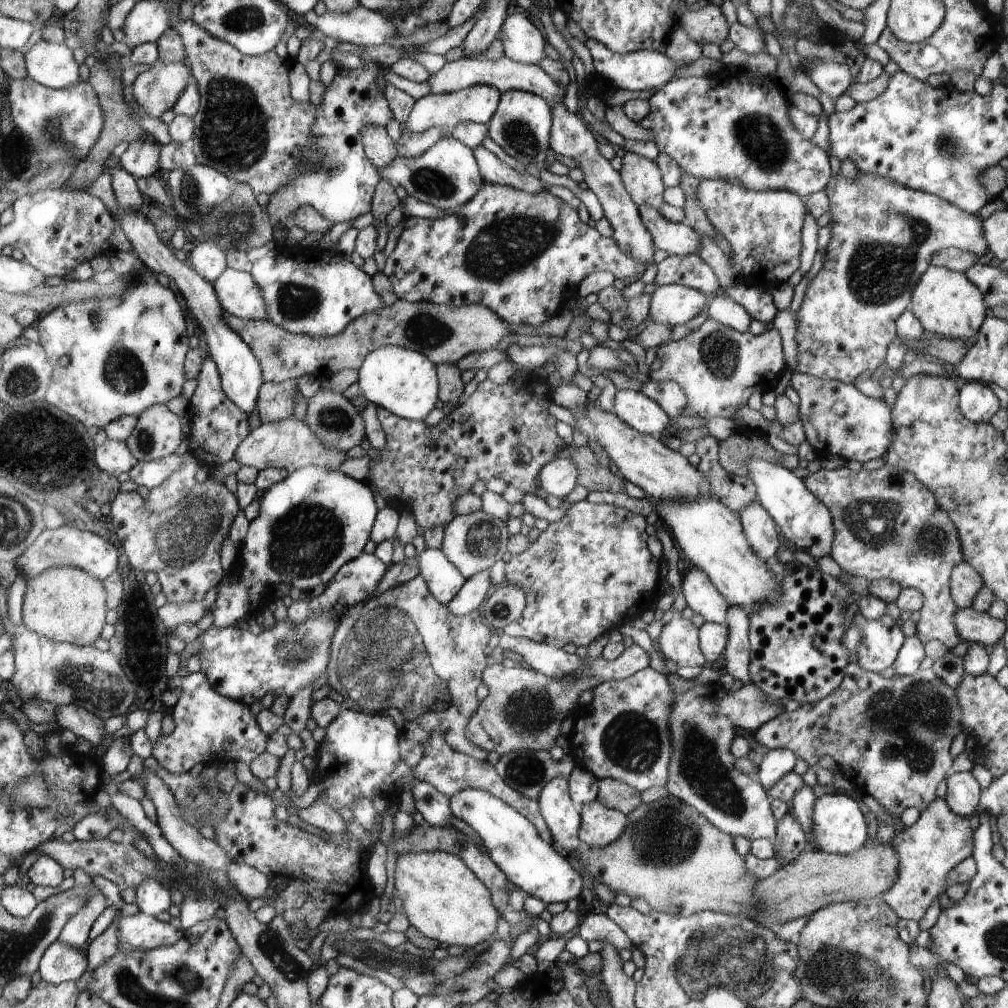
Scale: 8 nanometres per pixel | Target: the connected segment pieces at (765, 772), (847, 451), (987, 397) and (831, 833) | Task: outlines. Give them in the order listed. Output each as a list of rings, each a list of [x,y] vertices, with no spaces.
[[[786,747],[770,749],[760,761],[756,780],[768,792],[785,774],[793,770],[796,759],[797,756],[793,753],[793,750]]]
[[[806,373],[792,375],[792,387],[800,397],[799,420],[802,423],[805,440],[815,450],[818,457],[840,456],[848,462],[868,462],[872,458],[880,458],[889,450],[893,443],[893,409],[888,407],[884,399],[875,399],[862,394],[853,383],[845,383],[839,380],[822,379]]]
[[[978,381],[961,383],[959,409],[970,422],[988,422],[1000,408],[998,397],[986,383]]]
[[[827,792],[815,800],[814,806],[811,842],[814,842],[818,849],[827,853],[845,855],[865,846],[868,840],[868,824],[860,806],[850,796]]]

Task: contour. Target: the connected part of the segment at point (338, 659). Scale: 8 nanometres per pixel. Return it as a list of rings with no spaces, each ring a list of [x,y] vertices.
[[[421,574],[416,578],[382,591],[373,599],[354,607],[337,622],[330,649],[330,663],[325,670],[330,687],[345,697],[346,707],[366,713],[380,713],[390,717],[400,729],[401,756],[413,765],[421,761],[429,734],[438,729],[456,752],[466,753],[479,761],[486,761],[489,752],[474,746],[465,735],[470,717],[480,706],[476,690],[486,668],[484,648],[492,638],[492,630],[484,624],[478,609],[465,615],[455,615],[450,608],[429,591]]]

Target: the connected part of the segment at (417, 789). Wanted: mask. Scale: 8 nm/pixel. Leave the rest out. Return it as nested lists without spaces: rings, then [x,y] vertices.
[[[417,781],[411,790],[415,810],[422,814],[430,826],[453,827],[450,823],[453,811],[449,797],[424,781]]]

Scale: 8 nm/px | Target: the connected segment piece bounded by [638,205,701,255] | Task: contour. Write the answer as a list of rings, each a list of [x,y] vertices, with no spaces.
[[[642,205],[641,220],[651,232],[656,248],[666,250],[669,254],[690,254],[699,251],[700,239],[697,230],[682,223],[666,220],[659,209],[652,205]]]

